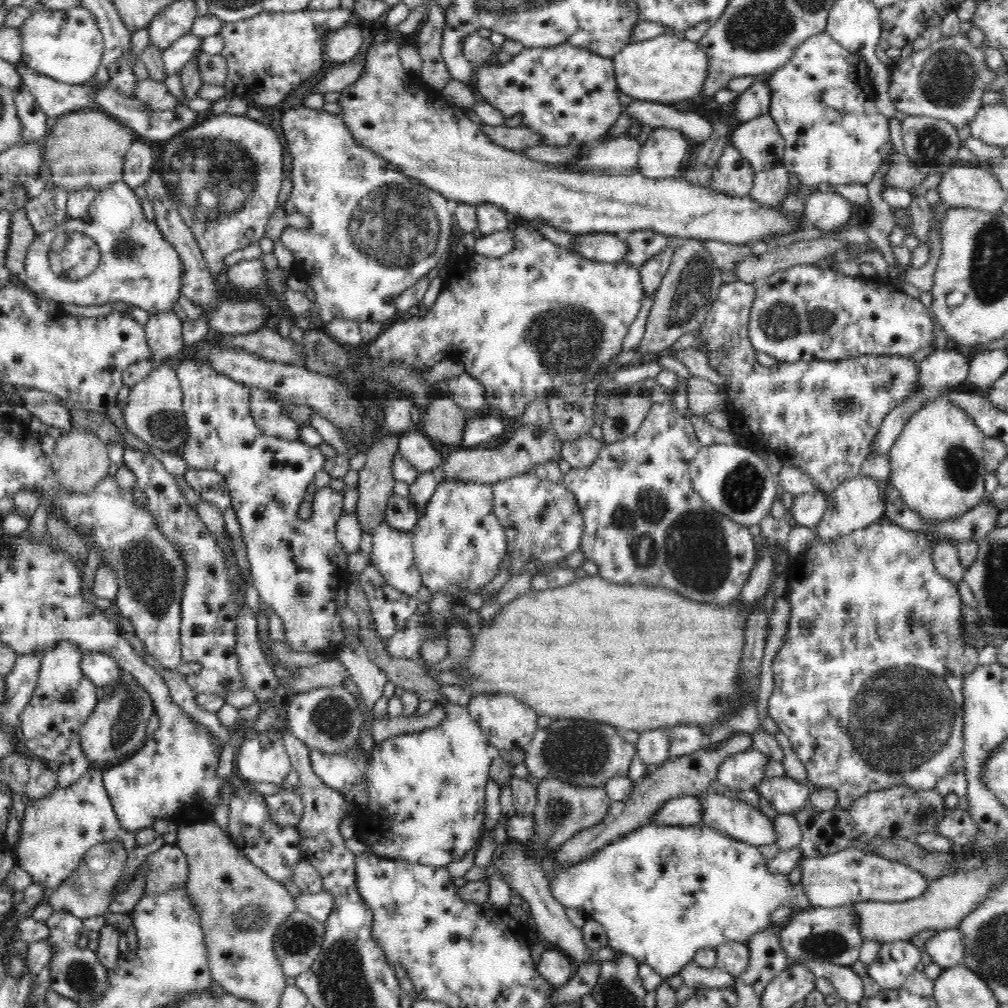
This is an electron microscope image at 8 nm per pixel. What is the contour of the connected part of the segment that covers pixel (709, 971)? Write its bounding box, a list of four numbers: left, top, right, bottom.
[678,962,735,989]

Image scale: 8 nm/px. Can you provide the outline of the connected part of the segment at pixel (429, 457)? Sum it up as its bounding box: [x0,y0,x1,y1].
[398,428,442,473]

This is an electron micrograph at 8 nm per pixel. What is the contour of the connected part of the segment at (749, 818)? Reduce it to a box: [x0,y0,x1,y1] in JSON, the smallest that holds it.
[698,790,776,847]

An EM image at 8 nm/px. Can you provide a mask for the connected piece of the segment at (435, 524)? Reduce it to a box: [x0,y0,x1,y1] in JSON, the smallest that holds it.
[411,479,508,598]

